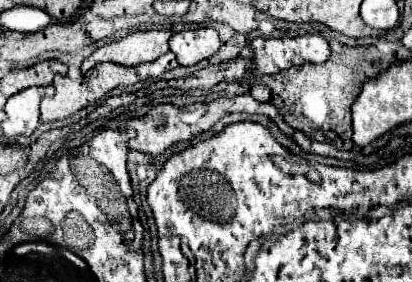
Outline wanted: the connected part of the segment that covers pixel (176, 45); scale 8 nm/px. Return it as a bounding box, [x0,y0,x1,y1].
[169,27,219,65]

